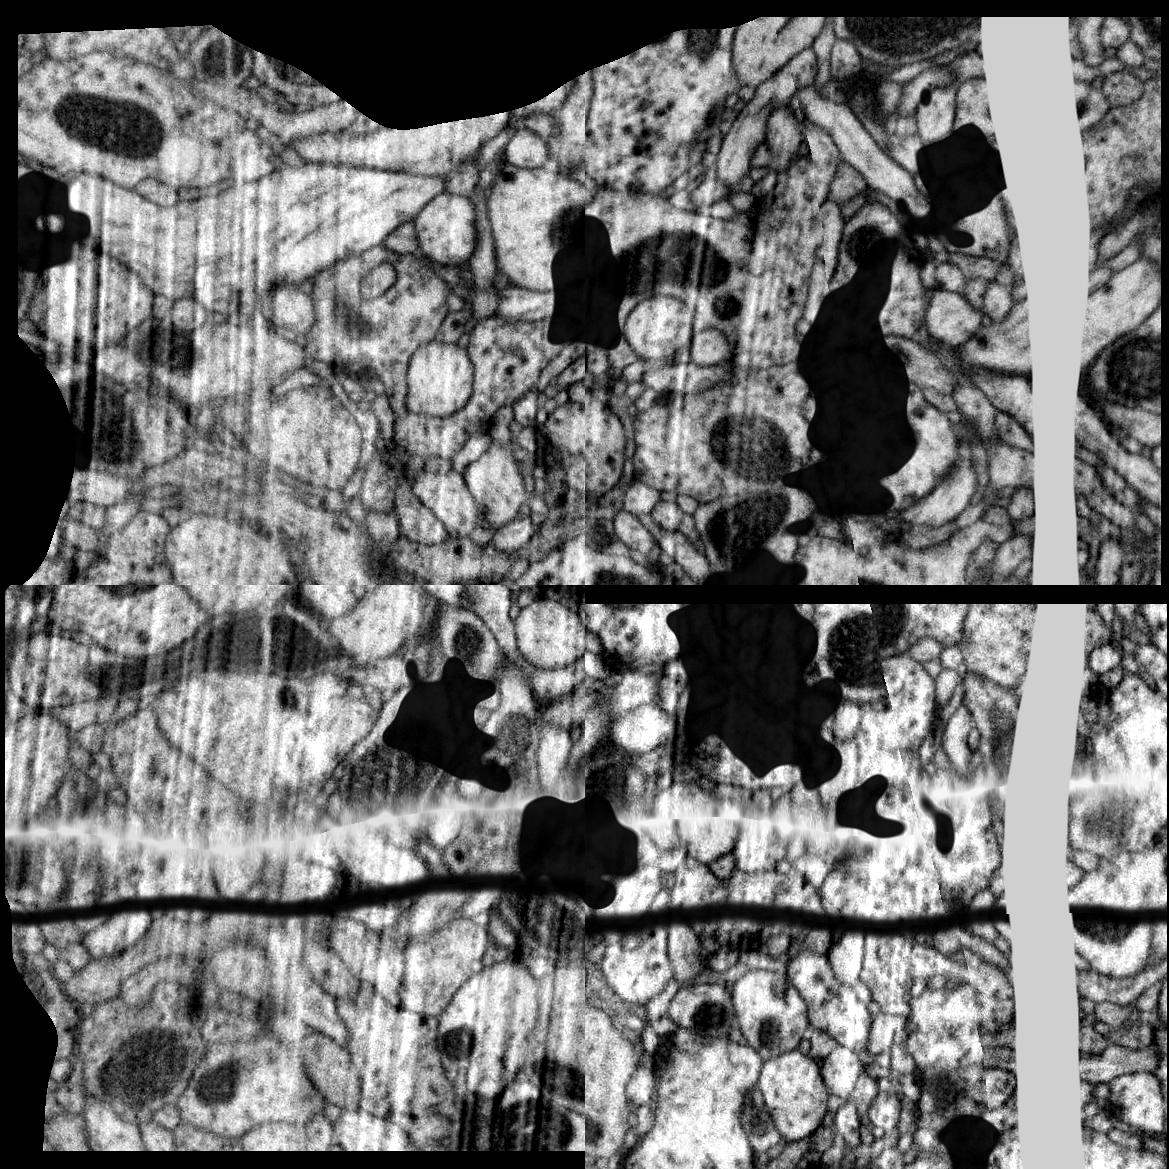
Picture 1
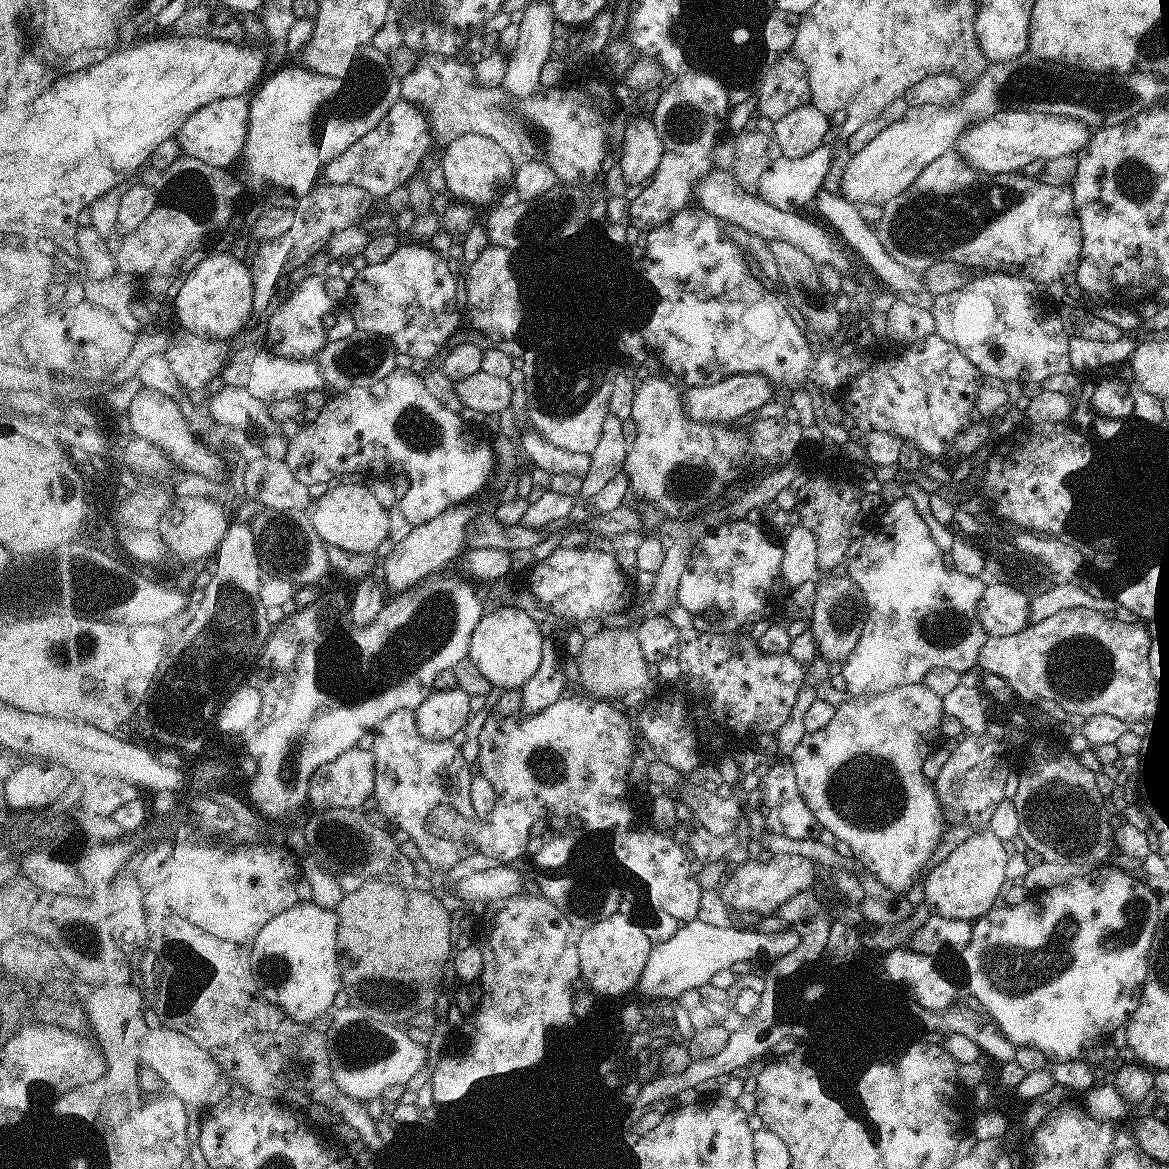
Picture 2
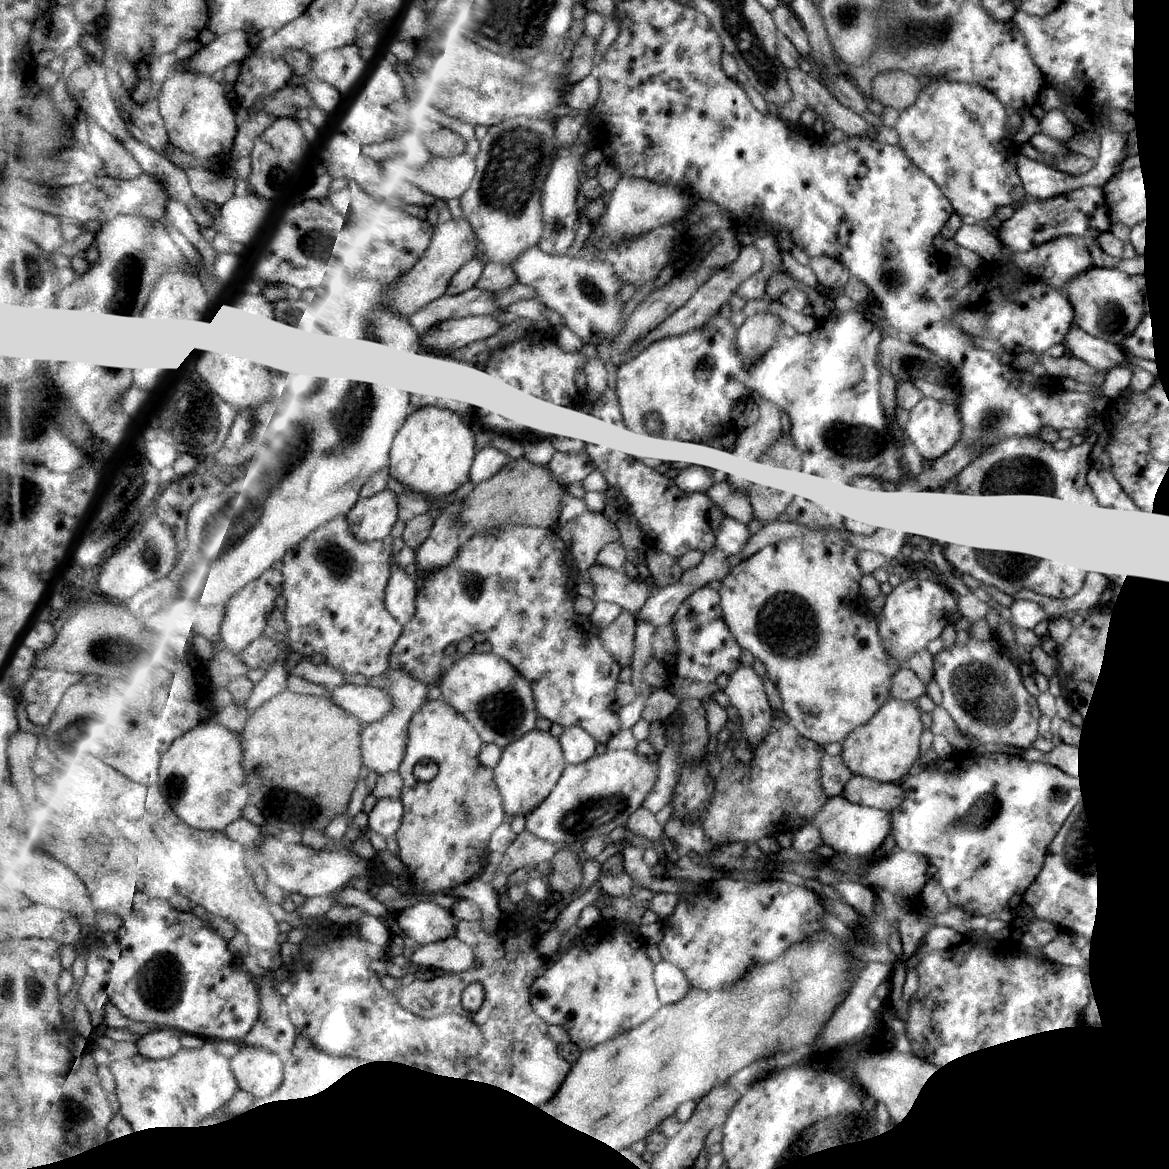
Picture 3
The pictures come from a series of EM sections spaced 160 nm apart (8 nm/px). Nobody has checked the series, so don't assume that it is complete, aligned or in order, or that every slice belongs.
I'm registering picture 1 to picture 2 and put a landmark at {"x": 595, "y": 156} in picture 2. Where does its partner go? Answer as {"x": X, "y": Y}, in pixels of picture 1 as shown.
{"x": 777, "y": 307}

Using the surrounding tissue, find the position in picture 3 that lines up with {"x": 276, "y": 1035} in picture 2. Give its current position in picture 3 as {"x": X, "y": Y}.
{"x": 181, "y": 839}

